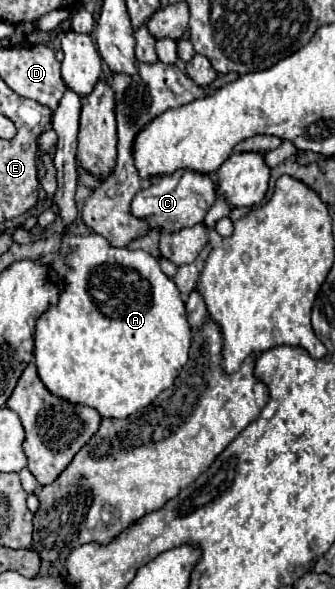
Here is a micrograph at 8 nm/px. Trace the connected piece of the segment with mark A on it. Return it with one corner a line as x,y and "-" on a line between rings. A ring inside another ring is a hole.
64,229
56,255
50,263
48,279
54,285
62,285
62,293
58,305
40,315
34,337
34,359
42,383
52,395
72,405
96,409
102,419
124,419
138,413
174,383
188,361
190,327
174,281
162,273
158,259
146,251
110,247
102,235
94,233
78,237

